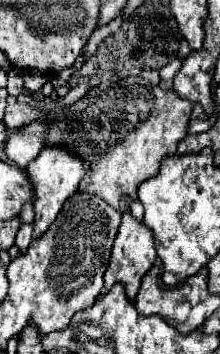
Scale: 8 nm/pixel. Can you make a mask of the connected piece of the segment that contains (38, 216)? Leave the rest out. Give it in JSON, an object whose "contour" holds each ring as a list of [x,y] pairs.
{"contour":[[[42,148],[38,158],[28,164],[26,172],[30,176],[30,182],[34,184],[34,238],[40,238],[56,220],[64,202],[78,190],[78,184],[86,172],[84,164],[64,148]]]}

